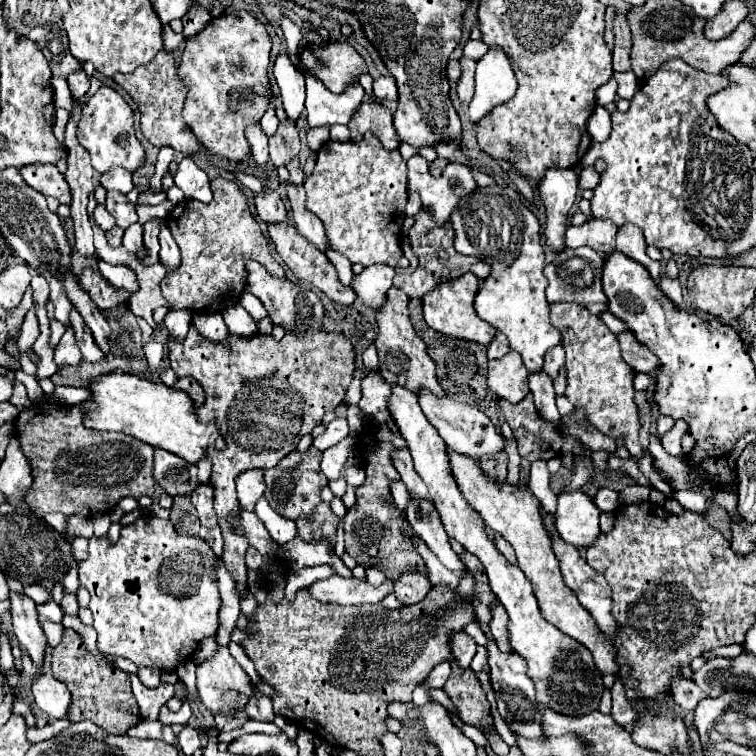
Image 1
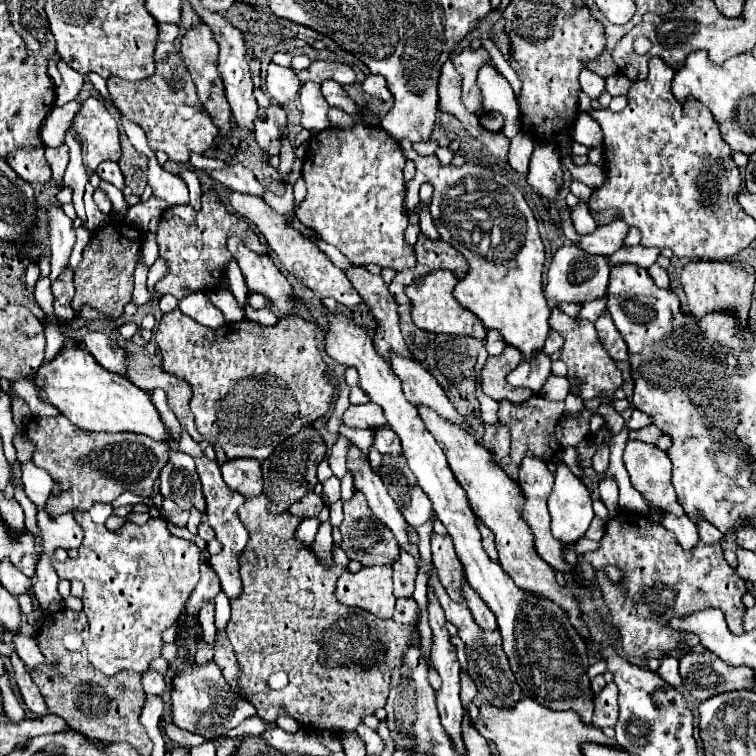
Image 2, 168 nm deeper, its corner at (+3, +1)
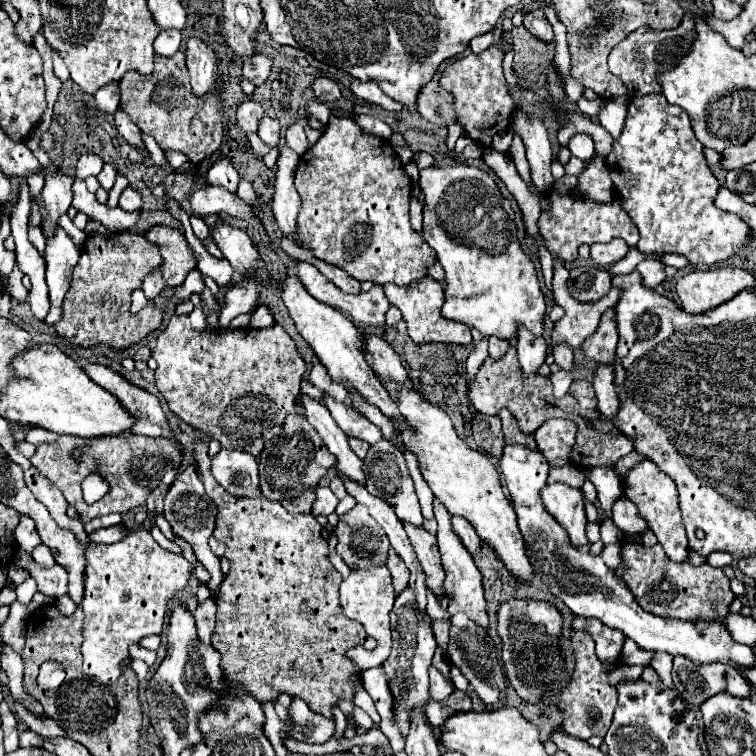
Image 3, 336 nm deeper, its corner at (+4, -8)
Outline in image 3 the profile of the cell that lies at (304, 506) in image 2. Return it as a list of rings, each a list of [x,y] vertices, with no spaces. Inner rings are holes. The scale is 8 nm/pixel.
[[[309,488],[309,490],[305,490],[299,498],[283,502],[283,506],[285,506],[291,514],[311,514],[313,502],[315,502],[315,490]]]

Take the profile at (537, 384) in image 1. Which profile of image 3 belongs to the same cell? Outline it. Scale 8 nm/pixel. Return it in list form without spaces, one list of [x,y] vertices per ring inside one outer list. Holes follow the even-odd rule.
[[[519,326],[519,336],[517,336],[517,356],[519,356],[519,366],[523,376],[533,376],[539,372],[539,368],[545,364],[547,358],[547,344],[543,338],[533,336],[527,328]]]

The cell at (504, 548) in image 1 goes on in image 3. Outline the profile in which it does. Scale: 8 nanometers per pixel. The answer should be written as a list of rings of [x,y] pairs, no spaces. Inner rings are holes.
[[[453,516],[451,522],[453,522],[455,534],[461,538],[463,546],[465,546],[473,556],[479,556],[479,552],[481,552],[481,538],[477,536],[475,528],[473,528],[467,520],[463,520],[463,518],[459,518],[459,516]]]

